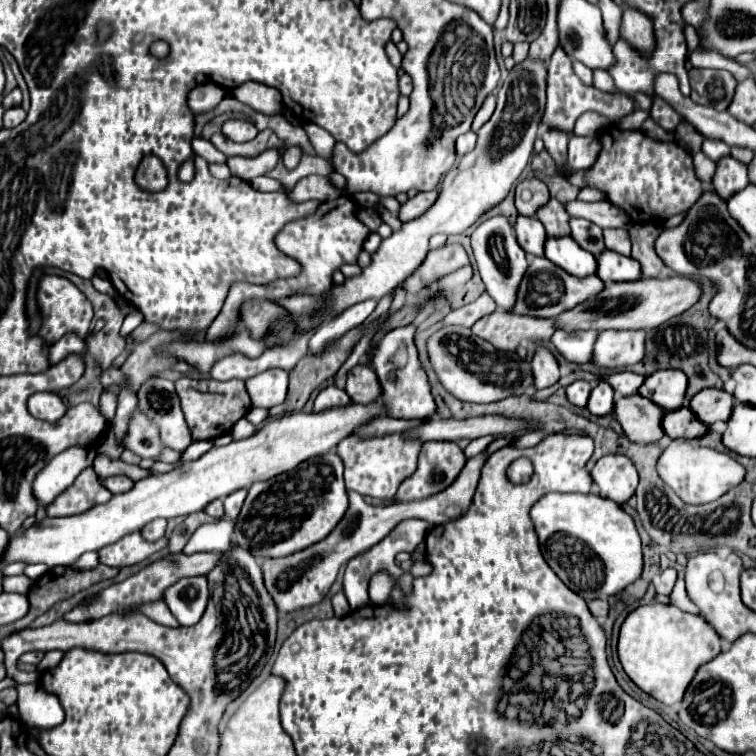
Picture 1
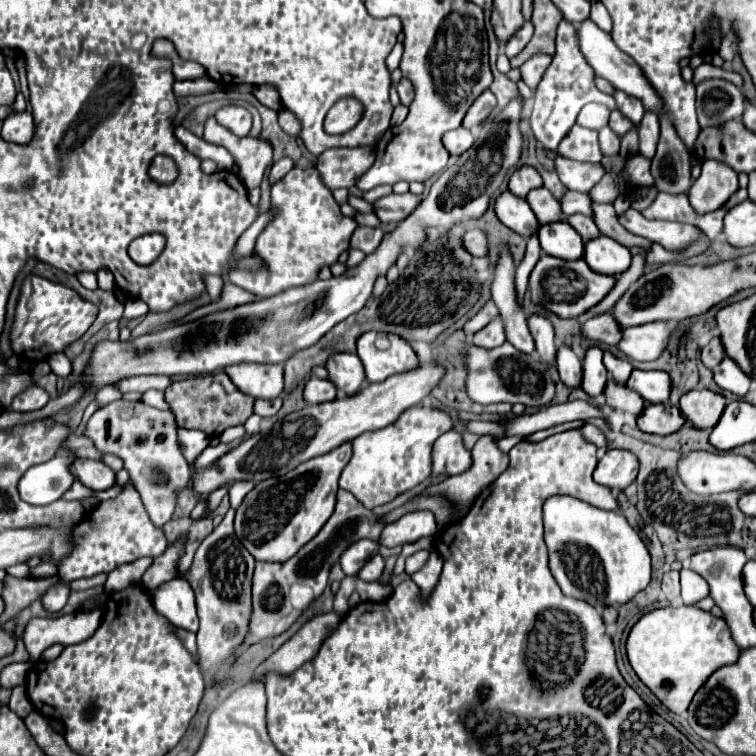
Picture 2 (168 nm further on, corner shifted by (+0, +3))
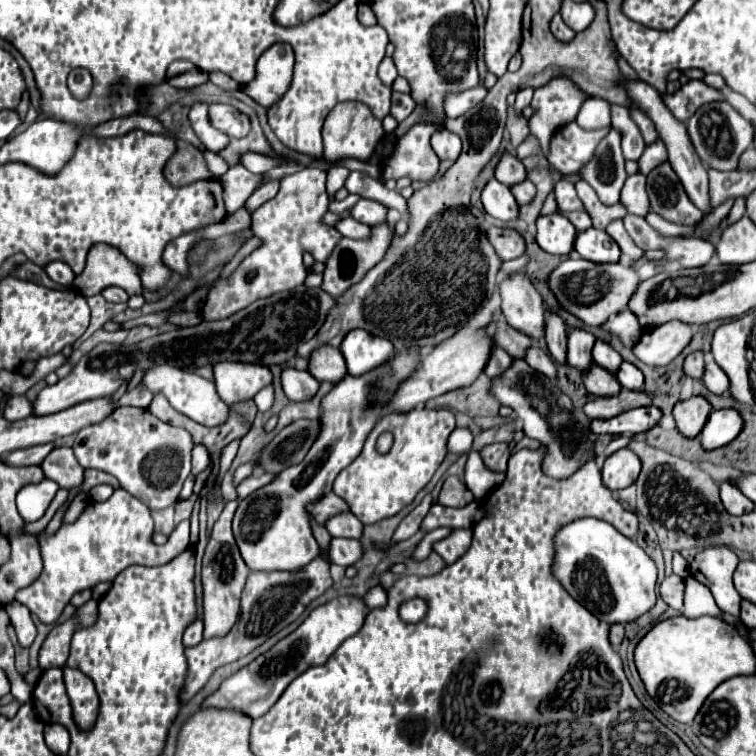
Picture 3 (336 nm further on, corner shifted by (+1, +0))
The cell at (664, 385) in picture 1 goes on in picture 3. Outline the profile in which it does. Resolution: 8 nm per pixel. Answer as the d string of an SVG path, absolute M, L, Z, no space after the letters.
M623 361L621 367L619 367L619 373L615 373L615 375L619 375L619 383L625 389L639 391L643 387L643 373L633 363Z

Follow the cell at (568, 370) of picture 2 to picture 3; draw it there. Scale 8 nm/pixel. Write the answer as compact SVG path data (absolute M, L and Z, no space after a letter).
M549 313L545 317L545 341L551 351L551 357L557 363L565 363L567 351L567 325L557 313Z

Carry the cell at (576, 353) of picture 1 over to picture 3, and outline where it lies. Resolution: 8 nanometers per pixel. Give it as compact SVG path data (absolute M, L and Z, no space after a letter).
M623 309L619 315L613 315L603 325L603 329L607 333L615 333L623 341L625 347L633 347L633 343L639 341L639 335L643 335L643 329L639 327L637 317L629 309Z

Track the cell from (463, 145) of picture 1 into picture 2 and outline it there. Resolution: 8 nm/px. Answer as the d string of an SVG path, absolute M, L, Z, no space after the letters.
M460 126L456 130L446 132L444 138L442 138L442 142L444 142L444 146L448 148L450 154L456 154L458 156L458 154L466 152L474 144L474 134L470 130L466 130L466 128Z

